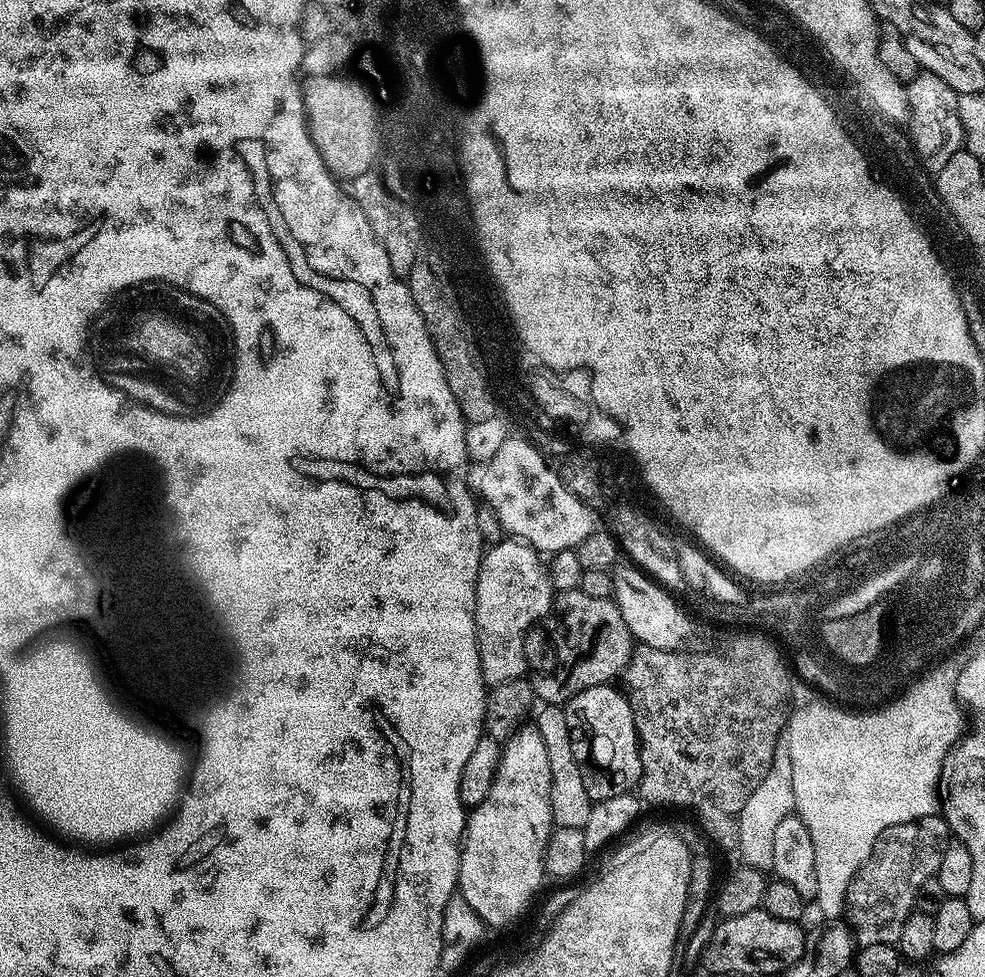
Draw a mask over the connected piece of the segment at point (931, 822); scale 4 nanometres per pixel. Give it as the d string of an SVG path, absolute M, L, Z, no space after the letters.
M933 814L923 816L921 820L911 820L890 826L884 835L876 841L874 850L868 856L859 870L854 874L850 886L844 895L843 919L852 931L853 941L860 948L878 946L879 944L899 945L902 938L902 926L906 926L906 918L917 907L916 902L921 899L922 882L936 874L942 862L945 844L949 843L950 829L943 815Z

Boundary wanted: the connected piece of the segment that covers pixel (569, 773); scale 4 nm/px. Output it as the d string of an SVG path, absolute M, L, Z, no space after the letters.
M544 704L541 709L534 720L534 727L538 734L542 734L542 742L546 745L546 759L550 761L550 810L553 825L556 828L582 830L586 822L590 822L590 810L594 802L586 794L586 782L574 758L574 746L570 746L570 726L566 722L566 714L559 704Z

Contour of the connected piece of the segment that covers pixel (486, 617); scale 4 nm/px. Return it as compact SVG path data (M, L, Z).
M504 538L493 543L481 555L478 582L476 583L476 646L480 649L480 669L485 685L510 684L525 675L528 668L528 652L524 649L524 639L532 624L552 612L554 589L548 578L546 564L541 553L525 544L523 540Z

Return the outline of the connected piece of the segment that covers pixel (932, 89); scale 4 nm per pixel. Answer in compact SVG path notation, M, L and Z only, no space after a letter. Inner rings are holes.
M921 71L913 80L907 81L906 87L908 90L907 131L910 133L912 146L916 149L916 156L920 160L923 171L928 174L938 173L955 152L965 147L964 127L962 118L958 114L960 96L933 72Z

